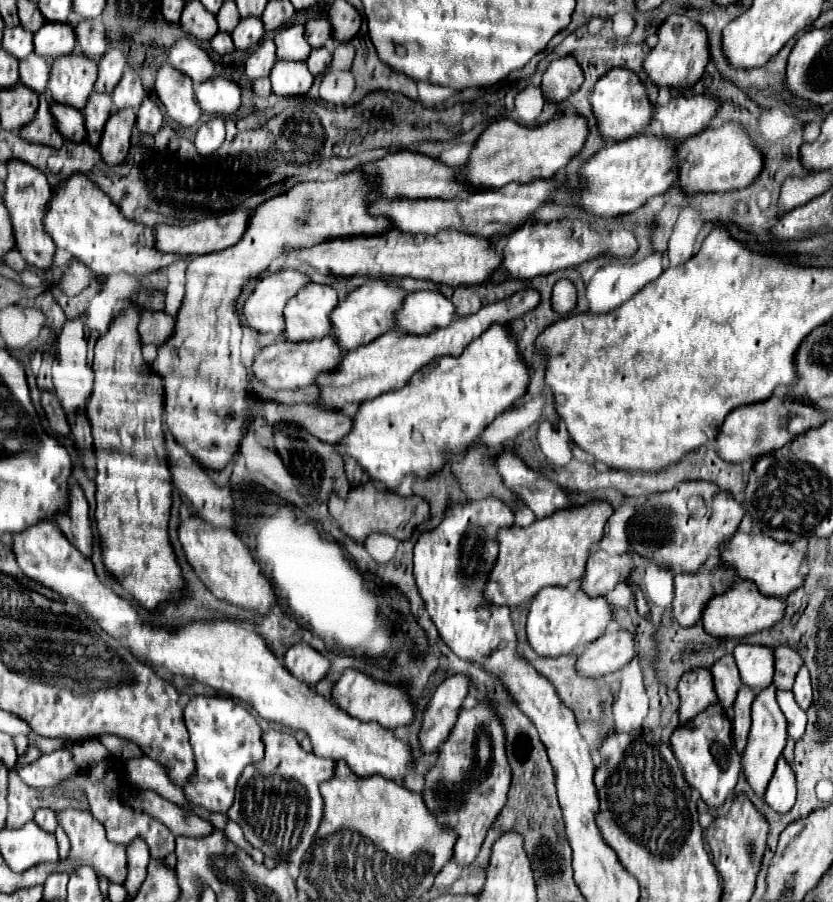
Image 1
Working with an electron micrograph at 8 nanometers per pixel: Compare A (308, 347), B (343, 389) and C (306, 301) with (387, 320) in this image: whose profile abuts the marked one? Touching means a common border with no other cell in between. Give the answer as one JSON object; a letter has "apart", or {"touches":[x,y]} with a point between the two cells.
{"A":{"touches":[337,343]},"B":{"touches":[371,341]},"C":{"touches":[331,317]}}

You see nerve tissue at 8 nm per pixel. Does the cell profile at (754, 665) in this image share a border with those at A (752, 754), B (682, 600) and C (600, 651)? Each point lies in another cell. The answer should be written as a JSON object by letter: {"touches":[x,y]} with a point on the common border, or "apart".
{"A":{"touches":[764,688]},"B":"apart","C":"apart"}

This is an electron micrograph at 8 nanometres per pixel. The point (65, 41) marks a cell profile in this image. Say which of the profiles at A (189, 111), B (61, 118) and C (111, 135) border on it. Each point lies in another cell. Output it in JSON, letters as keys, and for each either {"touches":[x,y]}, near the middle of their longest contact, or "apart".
{"A":"apart","B":"apart","C":"apart"}

